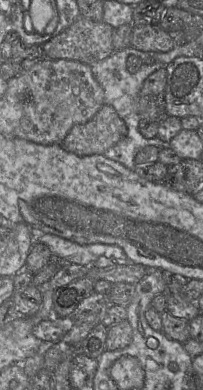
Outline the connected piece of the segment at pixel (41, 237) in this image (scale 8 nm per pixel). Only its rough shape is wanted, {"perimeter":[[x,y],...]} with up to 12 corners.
{"perimeter":[[48,233],[35,243],[49,247],[52,260],[91,266],[100,256],[127,257],[117,245],[80,245]]}

